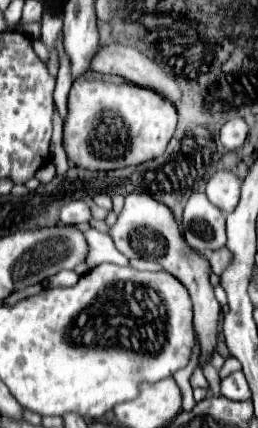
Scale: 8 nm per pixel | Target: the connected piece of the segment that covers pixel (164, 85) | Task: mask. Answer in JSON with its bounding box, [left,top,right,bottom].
[92,46,182,104]

